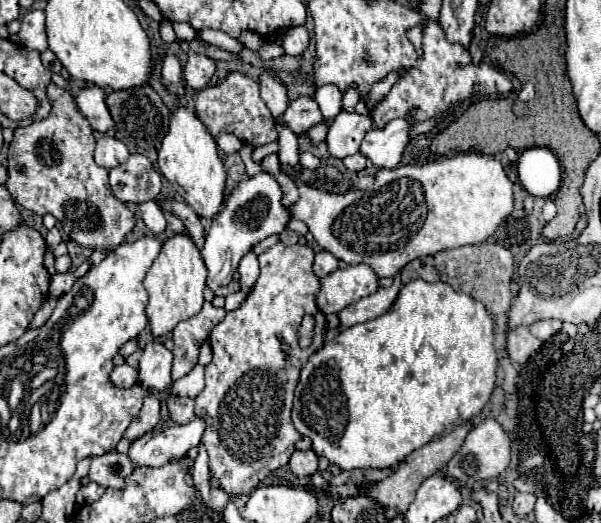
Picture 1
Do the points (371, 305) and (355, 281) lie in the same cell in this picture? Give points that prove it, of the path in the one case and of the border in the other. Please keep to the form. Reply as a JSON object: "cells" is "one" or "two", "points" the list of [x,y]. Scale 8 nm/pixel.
{"cells":"two","points":[[338,313],[350,306],[350,304],[355,304],[364,299],[364,296],[374,294],[379,287]]}

